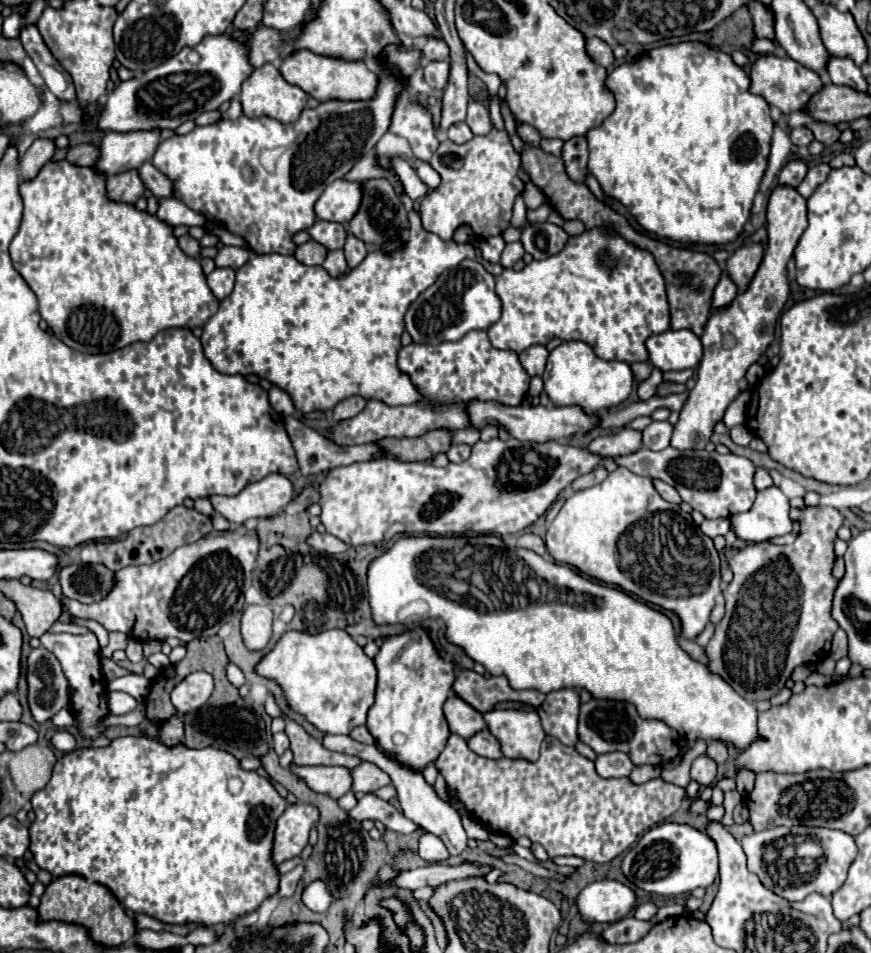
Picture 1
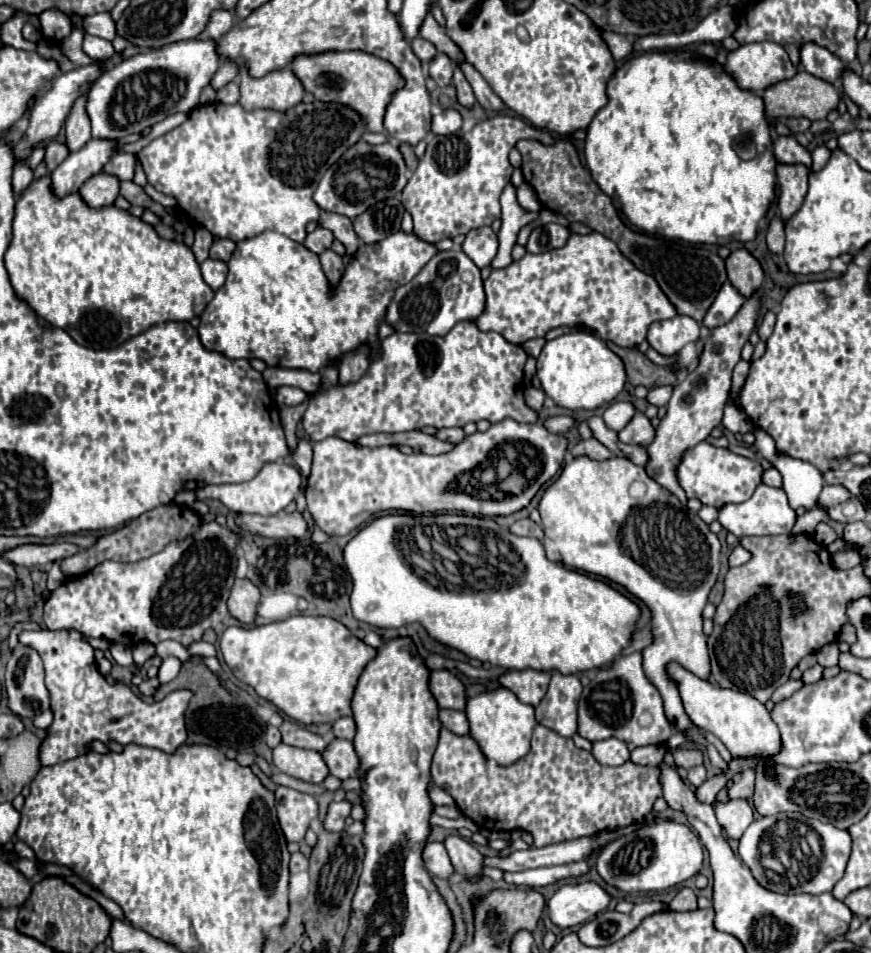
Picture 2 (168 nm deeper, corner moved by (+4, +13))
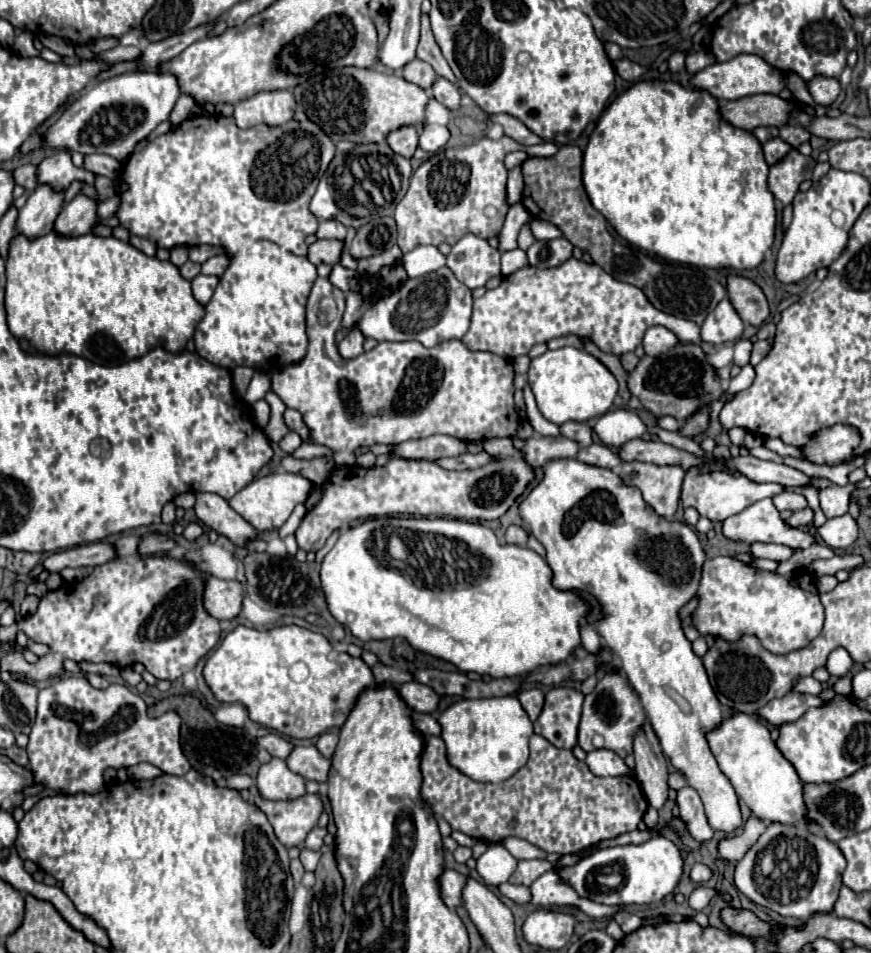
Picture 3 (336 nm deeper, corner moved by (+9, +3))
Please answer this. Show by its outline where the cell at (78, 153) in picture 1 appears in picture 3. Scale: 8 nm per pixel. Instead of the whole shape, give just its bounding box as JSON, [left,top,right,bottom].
[11,164,37,194]

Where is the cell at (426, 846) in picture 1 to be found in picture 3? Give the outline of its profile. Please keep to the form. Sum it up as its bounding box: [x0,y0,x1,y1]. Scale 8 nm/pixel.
[439,870,467,910]

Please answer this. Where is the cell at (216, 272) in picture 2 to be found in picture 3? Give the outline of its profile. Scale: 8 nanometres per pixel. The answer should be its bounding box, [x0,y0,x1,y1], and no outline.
[191,274,219,304]

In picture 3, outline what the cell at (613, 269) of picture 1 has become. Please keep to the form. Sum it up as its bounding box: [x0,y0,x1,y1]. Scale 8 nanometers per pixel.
[461,258,701,360]

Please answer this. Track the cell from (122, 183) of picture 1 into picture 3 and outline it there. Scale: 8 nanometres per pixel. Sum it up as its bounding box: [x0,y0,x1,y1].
[53,196,97,236]

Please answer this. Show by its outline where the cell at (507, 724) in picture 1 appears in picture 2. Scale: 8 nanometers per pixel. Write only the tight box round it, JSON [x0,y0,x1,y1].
[466,688,538,766]

